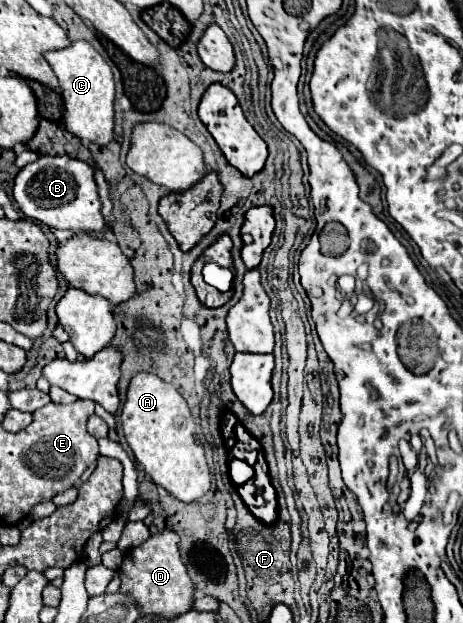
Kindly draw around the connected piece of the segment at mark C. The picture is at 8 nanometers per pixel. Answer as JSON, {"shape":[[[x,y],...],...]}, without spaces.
{"shape":[[[84,40],[72,42],[62,50],[46,52],[44,58],[48,58],[48,64],[60,80],[58,94],[62,98],[62,116],[58,126],[82,142],[108,144],[114,126],[114,78],[106,60]]]}

